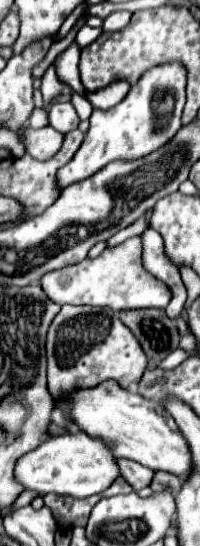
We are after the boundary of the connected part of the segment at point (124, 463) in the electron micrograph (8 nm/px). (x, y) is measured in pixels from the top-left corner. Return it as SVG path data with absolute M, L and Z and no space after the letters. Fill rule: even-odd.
M116 459L116 465L120 467L120 475L132 485L134 491L150 485L152 481L152 473L148 467L136 463L136 461L130 461L130 459Z

